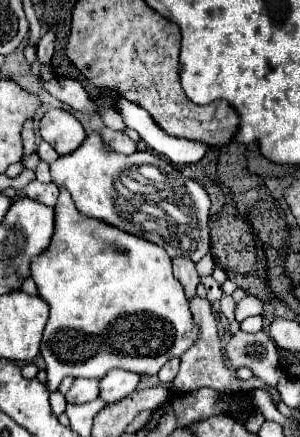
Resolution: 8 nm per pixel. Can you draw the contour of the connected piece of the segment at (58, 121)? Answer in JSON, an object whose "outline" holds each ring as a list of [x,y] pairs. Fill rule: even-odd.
{"outline":[[[50,108],[40,120],[40,136],[62,156],[74,152],[84,142],[86,132],[72,112]]]}

